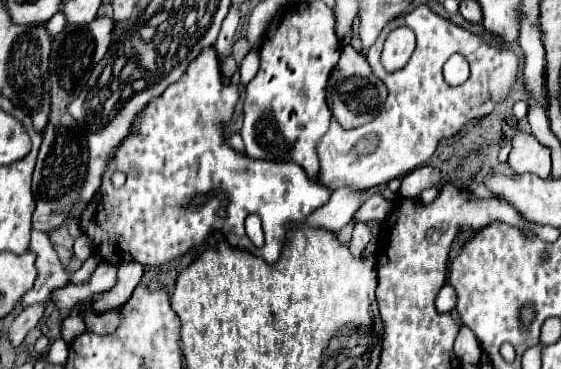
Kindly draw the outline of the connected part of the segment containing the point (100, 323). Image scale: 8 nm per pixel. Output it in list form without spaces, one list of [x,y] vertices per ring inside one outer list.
[[[88,311],[84,317],[86,317],[88,329],[94,331],[94,333],[106,333],[106,331],[110,331],[110,329],[116,329],[118,323],[120,323],[120,311],[102,313],[102,315],[96,315],[96,313]]]

